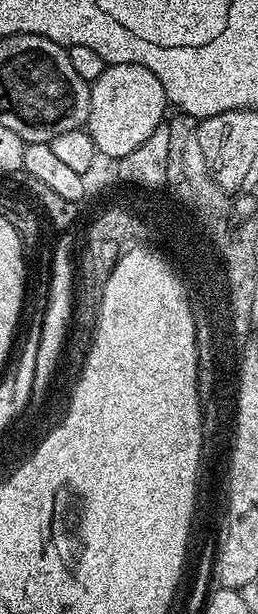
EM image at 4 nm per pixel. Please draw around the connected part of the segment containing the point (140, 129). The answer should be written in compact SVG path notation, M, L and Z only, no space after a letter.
M140 64L107 65L106 70L100 72L98 79L90 83L90 107L84 128L92 136L99 155L107 154L111 160L117 160L128 156L132 148L140 148L140 144L144 144L144 140L148 140L148 136L152 136L152 132L156 132L156 128L163 125L167 105L166 93L160 80L156 80L156 76L148 72L148 68Z

